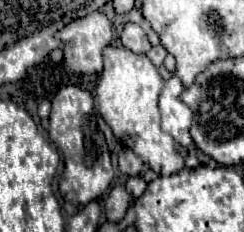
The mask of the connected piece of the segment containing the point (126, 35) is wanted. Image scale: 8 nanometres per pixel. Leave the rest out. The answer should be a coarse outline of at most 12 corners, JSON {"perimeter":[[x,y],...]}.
{"perimeter":[[127,23],[121,43],[133,53],[147,53],[151,43],[141,25]]}

